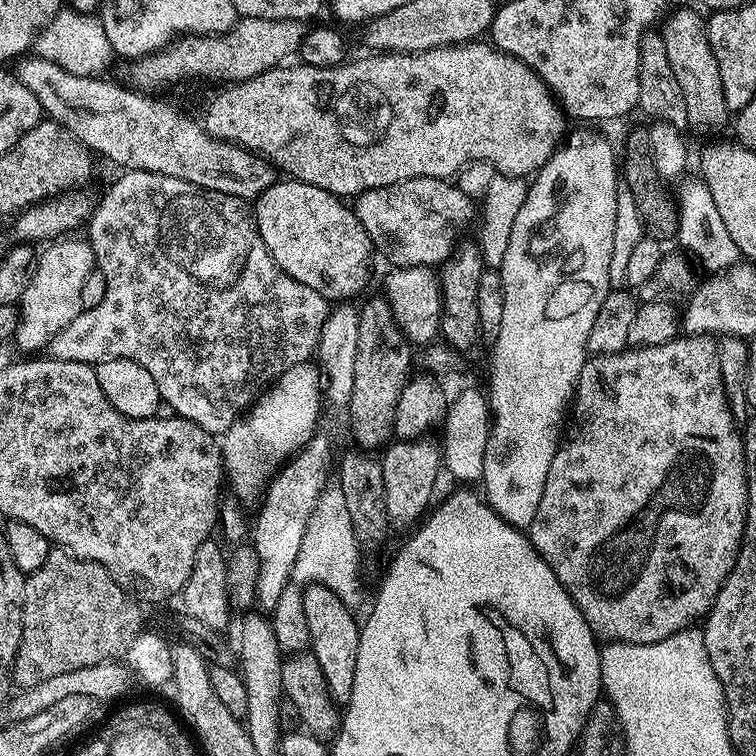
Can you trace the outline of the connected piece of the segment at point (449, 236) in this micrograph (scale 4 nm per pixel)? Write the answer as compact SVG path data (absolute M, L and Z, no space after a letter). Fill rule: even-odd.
M410 178L394 186L366 190L355 197L354 211L372 240L373 249L381 252L392 268L443 265L456 251L459 236L478 216L474 201L448 178Z

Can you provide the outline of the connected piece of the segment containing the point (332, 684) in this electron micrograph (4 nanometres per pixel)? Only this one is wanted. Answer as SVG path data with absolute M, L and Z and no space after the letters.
M318 585L305 587L304 605L306 622L310 625L310 651L314 654L314 658L318 658L324 687L337 705L347 705L354 690L354 666L358 662L360 624L352 617L353 611L326 587Z

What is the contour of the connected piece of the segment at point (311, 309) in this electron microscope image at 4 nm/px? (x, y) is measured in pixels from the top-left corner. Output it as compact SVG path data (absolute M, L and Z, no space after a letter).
M125 171L120 177L113 182L108 188L108 193L100 200L100 205L93 207L90 212L90 219L87 221L86 239L92 246L92 253L96 259L96 268L102 274L102 278L106 278L106 295L102 297L102 302L98 302L98 306L93 308L85 308L80 311L78 318L74 318L74 322L70 322L70 326L66 326L66 330L62 331L52 340L50 345L50 356L53 360L69 360L70 362L82 362L83 364L96 365L103 360L133 360L138 362L138 366L146 366L146 370L150 370L150 378L154 378L154 386L158 386L158 394L161 401L165 405L172 407L171 411L177 416L181 416L184 420L194 422L204 432L213 434L223 434L227 432L228 427L235 420L239 420L245 411L252 407L257 396L261 391L272 384L285 372L290 370L290 366L298 366L299 364L309 363L316 356L316 348L320 344L320 335L322 334L322 326L326 322L330 311L330 302L322 294L318 294L318 290L310 290L310 286L302 286L302 282L298 282L294 278L290 278L290 274L286 274L274 262L274 258L270 254L270 250L266 250L266 242L262 242L262 234L256 229L256 222L253 213L250 211L243 199L238 196L230 196L227 192L221 190L212 192L208 188L199 188L190 182L182 182L182 178L170 178L161 172L129 172Z

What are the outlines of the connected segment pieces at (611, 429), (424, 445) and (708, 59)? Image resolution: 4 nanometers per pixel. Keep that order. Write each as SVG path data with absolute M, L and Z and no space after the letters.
M685 335L684 337L666 342L662 346L632 348L618 354L610 354L609 356L589 355L585 359L580 371L580 377L576 383L574 403L570 408L570 427L567 429L566 439L557 447L554 454L554 462L550 462L550 474L546 474L546 486L542 486L542 502L538 502L538 514L534 514L534 522L526 529L526 535L532 541L536 553L546 562L546 566L550 566L550 570L554 570L558 582L568 591L570 598L578 606L578 610L584 615L586 622L591 626L593 632L596 633L597 637L603 638L605 641L622 644L653 644L654 642L662 642L666 638L670 638L675 632L685 631L689 626L695 625L707 613L708 609L712 607L712 603L722 586L722 582L728 577L736 561L736 551L740 547L740 538L744 533L744 507L748 501L746 466L744 465L744 442L741 433L738 431L738 426L732 421L732 415L728 409L726 394L722 386L722 378L718 370L716 348L717 341L708 336Z
M428 439L396 440L383 449L380 462L382 482L386 486L388 518L393 525L415 525L433 503L432 491L436 488L436 479L442 475L442 448L437 441L435 444Z
M680 8L670 16L663 21L662 35L670 67L674 70L674 78L686 102L688 128L696 132L720 132L727 124L729 127L730 113L722 94L722 74L718 74L718 60L710 50L705 17L700 17L688 8Z

